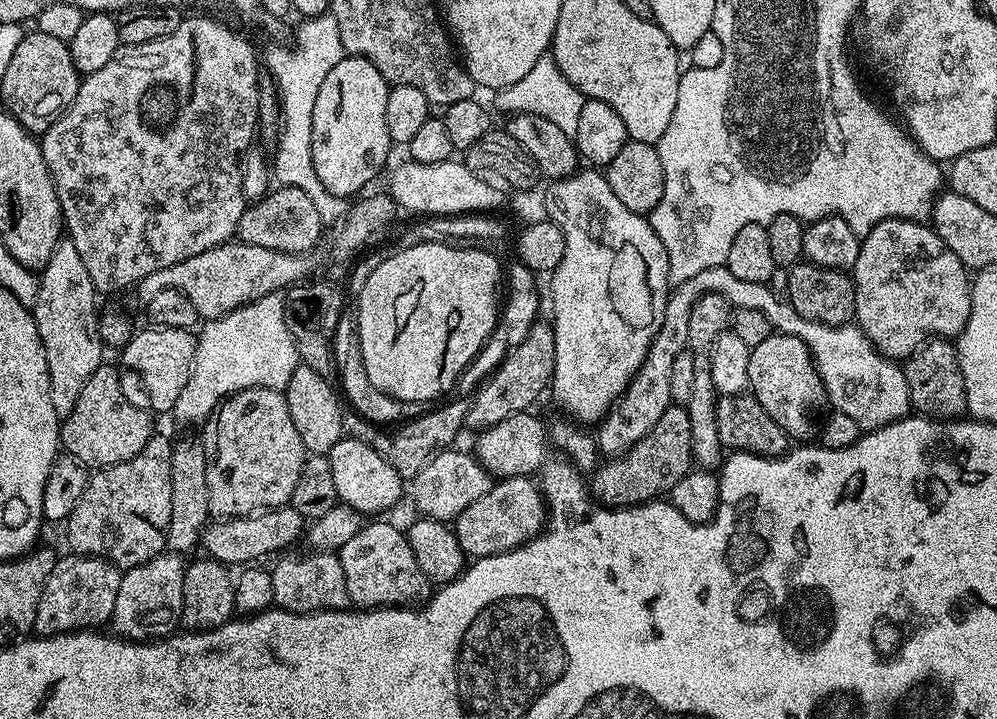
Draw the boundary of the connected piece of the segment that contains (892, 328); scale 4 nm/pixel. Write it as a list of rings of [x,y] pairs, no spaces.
[[[918,220],[878,222],[870,234],[861,239],[858,262],[851,268],[850,275],[856,287],[855,323],[873,346],[890,360],[907,360],[927,340],[959,336],[970,318],[972,280],[969,269],[927,223]]]

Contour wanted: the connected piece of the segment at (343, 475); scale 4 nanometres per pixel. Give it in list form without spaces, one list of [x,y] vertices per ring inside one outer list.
[[[345,438],[338,441],[326,455],[334,474],[334,490],[338,490],[338,501],[348,508],[361,514],[384,512],[399,502],[403,492],[405,495],[406,484],[398,470],[394,470],[394,466],[390,466],[390,462],[386,462],[386,458],[382,458],[382,454],[378,454],[378,450],[367,439]]]

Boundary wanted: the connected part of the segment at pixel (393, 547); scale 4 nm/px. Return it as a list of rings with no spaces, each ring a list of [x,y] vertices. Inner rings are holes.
[[[365,523],[338,555],[342,574],[346,574],[349,601],[357,609],[416,606],[429,595],[430,581],[422,574],[407,535],[392,524]]]

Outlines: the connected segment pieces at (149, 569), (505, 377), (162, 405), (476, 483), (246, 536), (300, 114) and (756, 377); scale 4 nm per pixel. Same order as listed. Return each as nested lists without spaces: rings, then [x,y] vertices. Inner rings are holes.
[[[165,550],[160,555],[142,562],[138,566],[127,569],[120,577],[118,594],[114,598],[114,614],[110,621],[110,628],[115,635],[126,640],[139,640],[151,642],[165,636],[171,636],[177,631],[182,618],[182,606],[184,605],[184,581],[185,561],[177,553]]]
[[[537,319],[536,323],[530,326],[529,333],[521,344],[513,347],[500,365],[496,368],[486,380],[478,388],[471,397],[468,405],[468,413],[464,419],[465,425],[469,429],[483,430],[494,426],[498,422],[502,422],[506,418],[510,418],[519,412],[529,411],[533,406],[532,403],[539,398],[540,395],[545,395],[546,389],[551,385],[552,375],[554,374],[554,330],[551,323],[547,319]]]
[[[147,326],[133,331],[132,337],[122,349],[124,364],[132,372],[140,375],[144,383],[144,392],[148,395],[147,403],[153,413],[171,413],[174,402],[178,402],[178,394],[186,387],[190,378],[190,370],[194,362],[196,336],[186,328],[158,328]]]
[[[445,450],[437,452],[436,457],[430,462],[426,462],[426,466],[422,466],[422,470],[410,480],[410,496],[412,492],[412,500],[416,503],[416,508],[421,517],[429,520],[442,520],[445,522],[455,521],[458,514],[462,514],[462,510],[466,510],[466,506],[470,506],[470,502],[478,502],[478,498],[482,498],[482,494],[486,494],[492,488],[494,476],[486,468],[483,467],[480,460],[477,459],[471,451],[456,452],[457,450]]]
[[[285,506],[283,508],[265,508],[263,512],[251,512],[249,516],[229,516],[227,518],[220,518],[217,519],[215,522],[209,523],[207,527],[205,527],[204,535],[202,537],[202,548],[205,548],[207,555],[211,557],[213,560],[220,561],[221,564],[225,566],[233,566],[232,564],[236,564],[235,566],[248,566],[251,565],[253,562],[260,562],[263,556],[272,556],[275,557],[277,554],[275,552],[280,552],[283,548],[288,547],[290,544],[294,543],[296,539],[301,539],[302,533],[305,531],[306,528],[306,521],[304,517],[297,514],[294,509],[290,506]]]
[[[331,14],[309,16],[299,23],[294,28],[296,48],[272,46],[274,48],[262,56],[263,67],[276,85],[276,95],[280,101],[280,127],[274,142],[276,157],[271,157],[270,172],[277,185],[294,186],[314,201],[321,225],[335,225],[343,221],[350,204],[345,197],[330,194],[330,190],[326,190],[322,182],[318,182],[318,174],[314,174],[314,156],[310,154],[310,142],[314,138],[314,101],[318,98],[318,90],[322,87],[326,74],[330,74],[330,70],[334,70],[334,66],[342,62],[346,53],[342,46],[342,36],[338,34],[338,22]]]
[[[783,334],[770,335],[766,338],[766,342],[758,342],[758,346],[754,346],[751,349],[748,387],[752,397],[762,404],[767,414],[770,414],[774,422],[793,441],[811,441],[808,439],[811,436],[813,439],[817,435],[818,421],[821,419],[820,411],[823,410],[824,404],[827,405],[829,403],[829,399],[822,378],[816,369],[816,364],[812,360],[810,350],[797,336],[785,336]]]

